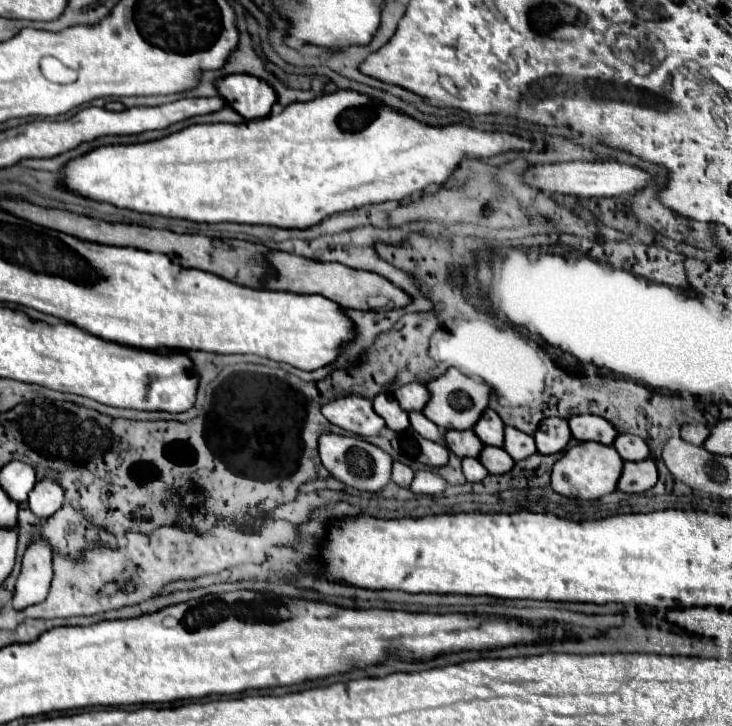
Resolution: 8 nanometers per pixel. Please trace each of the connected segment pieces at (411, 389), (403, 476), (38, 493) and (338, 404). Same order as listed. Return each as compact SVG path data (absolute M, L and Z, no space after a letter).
M410 383L406 387L400 387L394 397L398 399L400 407L404 411L422 411L426 401L428 401L428 391L426 391L426 385L422 383Z
M394 463L394 469L392 469L392 481L396 483L396 485L400 485L400 487L410 487L410 483L412 483L412 479L414 479L414 471L410 469L410 467L406 467L404 463Z
M38 481L28 497L30 511L38 519L52 517L62 507L62 503L64 503L64 491L58 483L52 481Z
M342 397L322 407L322 415L336 427L362 437L374 437L382 431L384 419L372 409L372 401L362 397Z

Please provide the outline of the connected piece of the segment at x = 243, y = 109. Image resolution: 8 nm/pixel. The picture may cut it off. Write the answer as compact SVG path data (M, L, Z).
M228 75L216 85L226 103L230 103L230 107L244 119L268 117L278 101L278 95L270 83L254 75Z

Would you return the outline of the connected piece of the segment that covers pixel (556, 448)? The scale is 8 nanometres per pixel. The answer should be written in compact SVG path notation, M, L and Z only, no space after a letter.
M550 417L550 419L544 419L536 433L534 433L534 439L536 439L536 447L540 453L544 455L550 455L550 453L560 453L566 449L568 441L570 441L570 427L568 427L568 421L566 419L560 419L560 417Z

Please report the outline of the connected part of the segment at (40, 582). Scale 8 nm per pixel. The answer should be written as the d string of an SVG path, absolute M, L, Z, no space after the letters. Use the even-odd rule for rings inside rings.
M32 543L22 559L22 573L16 581L12 607L22 611L30 605L42 603L50 591L52 555L46 543Z

